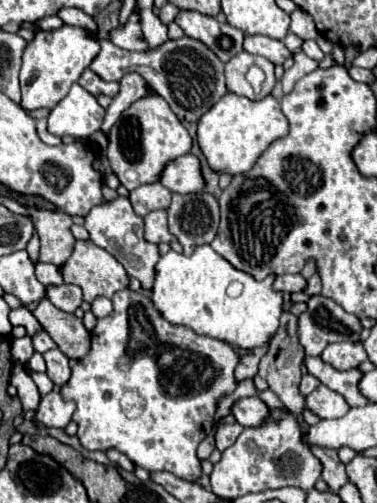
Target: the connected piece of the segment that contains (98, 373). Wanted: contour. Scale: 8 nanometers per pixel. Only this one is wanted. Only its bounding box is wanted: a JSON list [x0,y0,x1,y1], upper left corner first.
[62,288,240,482]

